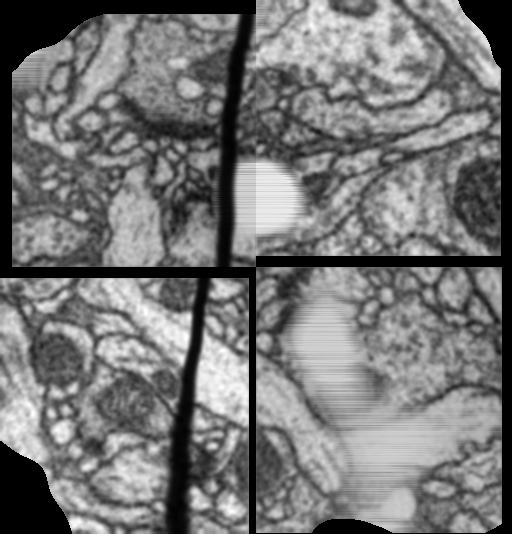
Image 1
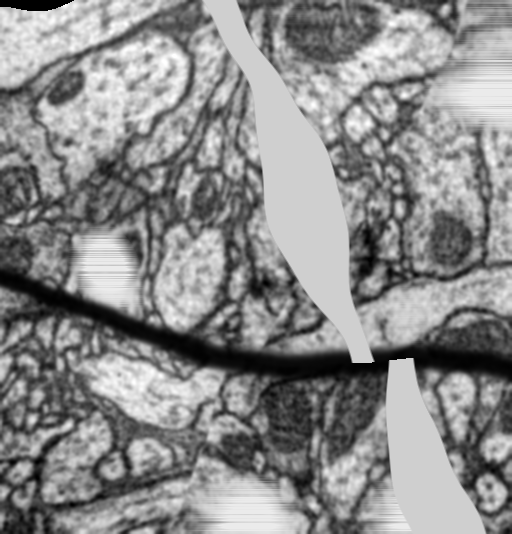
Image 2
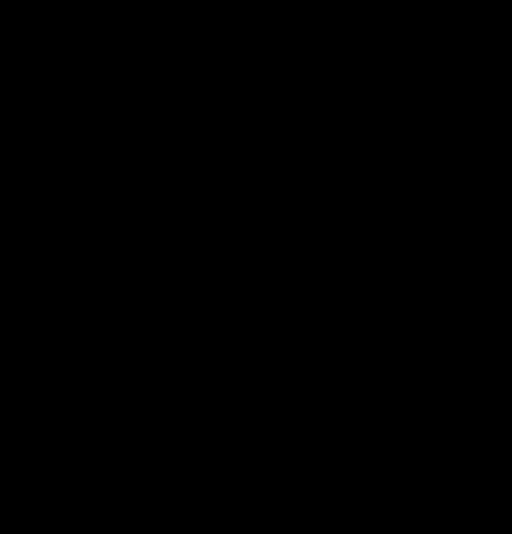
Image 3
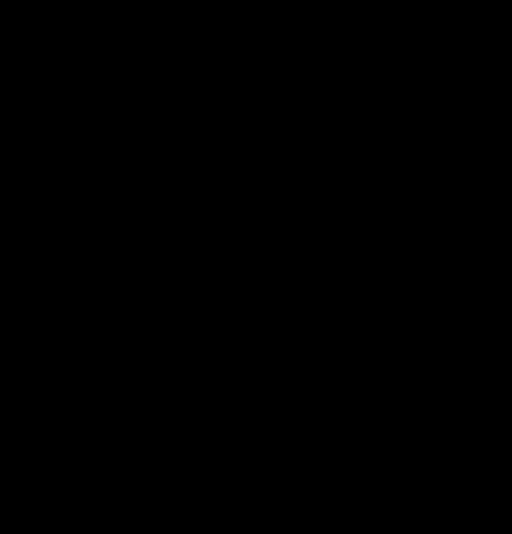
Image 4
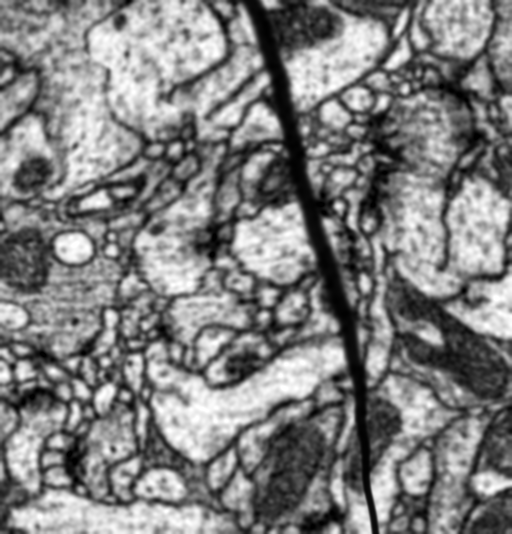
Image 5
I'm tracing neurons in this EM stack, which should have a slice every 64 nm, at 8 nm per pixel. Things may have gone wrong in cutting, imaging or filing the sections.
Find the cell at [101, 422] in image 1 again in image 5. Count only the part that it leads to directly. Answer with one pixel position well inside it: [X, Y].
[290, 486]

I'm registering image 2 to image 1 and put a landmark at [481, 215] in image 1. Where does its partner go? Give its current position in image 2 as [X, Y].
[339, 42]

